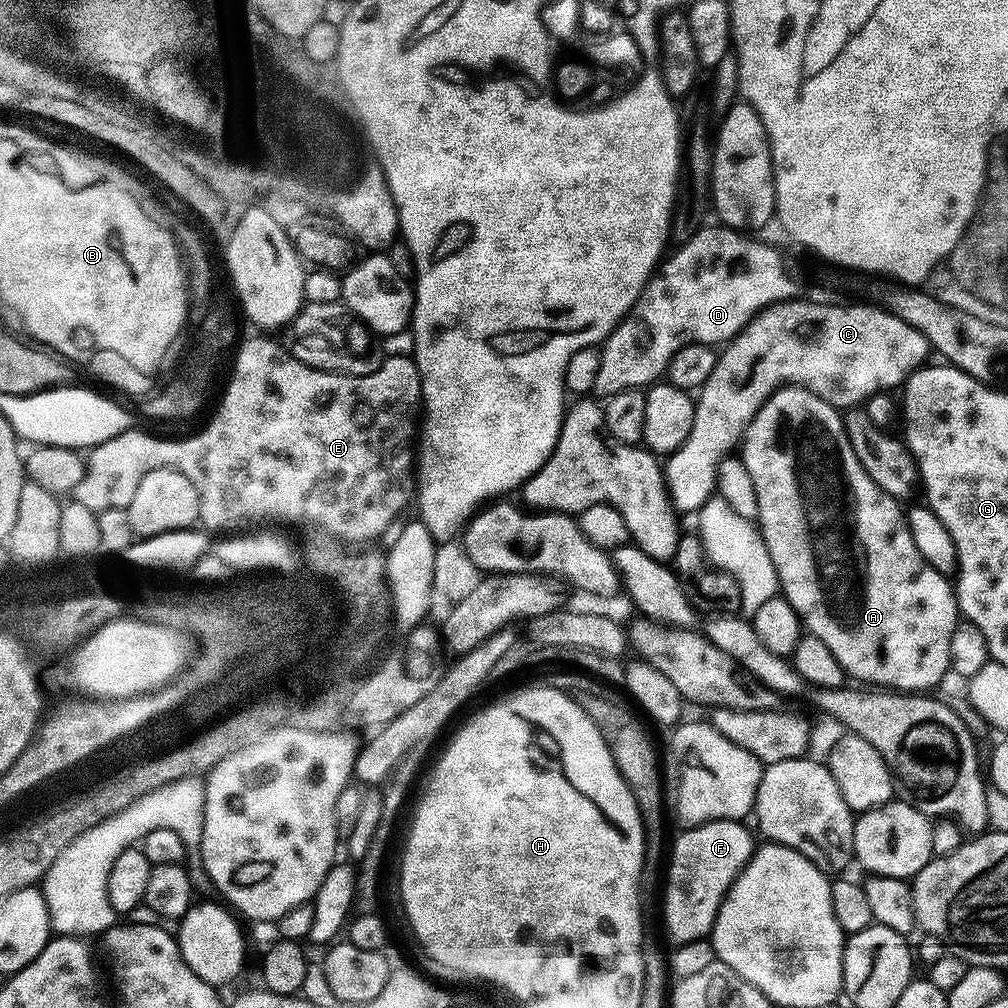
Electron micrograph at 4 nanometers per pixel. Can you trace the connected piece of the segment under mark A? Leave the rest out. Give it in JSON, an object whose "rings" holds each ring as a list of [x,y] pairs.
{"rings":[[[785,386],[778,389],[760,407],[756,417],[744,431],[743,448],[742,459],[746,470],[750,470],[750,478],[754,482],[760,535],[766,542],[766,550],[770,550],[770,562],[774,562],[774,570],[780,579],[779,591],[800,616],[803,627],[811,635],[822,638],[822,642],[826,642],[830,654],[834,654],[834,658],[838,658],[845,673],[851,679],[852,676],[856,679],[853,681],[863,682],[868,686],[879,686],[884,690],[899,690],[913,694],[932,690],[932,687],[944,675],[949,675],[952,666],[950,638],[954,638],[954,630],[958,623],[956,589],[949,577],[934,570],[934,566],[930,566],[930,562],[926,562],[926,558],[922,558],[922,554],[918,554],[918,546],[914,546],[914,538],[908,529],[905,509],[903,507],[900,509],[901,501],[895,496],[886,494],[886,490],[882,490],[882,486],[878,486],[878,482],[874,482],[874,478],[870,478],[870,474],[866,474],[862,462],[858,462],[858,454],[854,454],[854,450],[850,446],[850,438],[844,429],[841,413],[805,388]]]}

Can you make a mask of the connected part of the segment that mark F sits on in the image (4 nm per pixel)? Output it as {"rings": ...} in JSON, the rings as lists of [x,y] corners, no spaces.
{"rings":[[[711,820],[709,824],[703,824],[697,828],[690,828],[679,833],[676,845],[671,845],[672,861],[667,861],[668,885],[664,888],[664,924],[668,927],[668,936],[673,945],[694,942],[705,939],[711,933],[716,912],[720,909],[720,903],[724,900],[728,888],[736,881],[748,859],[754,851],[752,836],[744,829],[745,825],[739,820]]]}

